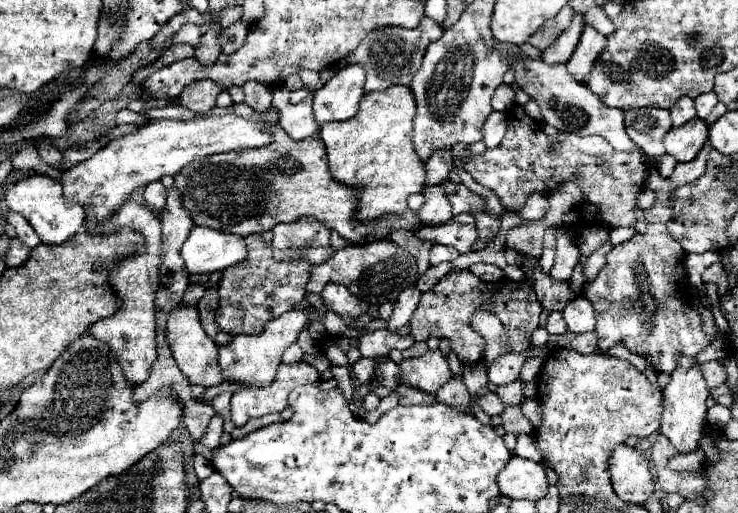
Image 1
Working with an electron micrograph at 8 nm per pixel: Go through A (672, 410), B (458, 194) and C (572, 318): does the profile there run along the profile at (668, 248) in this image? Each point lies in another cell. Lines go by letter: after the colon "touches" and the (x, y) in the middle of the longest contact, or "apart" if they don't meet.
A: touches (678, 360)
B: apart
C: touches (592, 307)

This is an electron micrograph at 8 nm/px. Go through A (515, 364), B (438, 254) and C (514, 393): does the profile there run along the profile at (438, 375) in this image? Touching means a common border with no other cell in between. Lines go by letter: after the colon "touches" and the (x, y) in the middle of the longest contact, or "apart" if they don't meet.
A: apart
B: apart
C: apart

